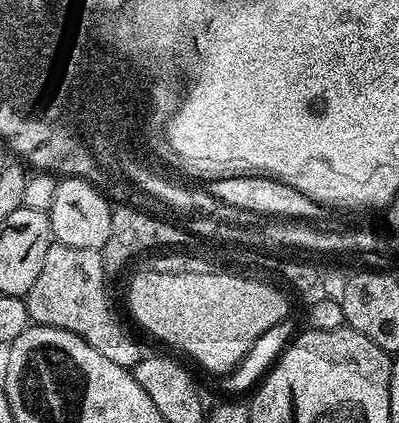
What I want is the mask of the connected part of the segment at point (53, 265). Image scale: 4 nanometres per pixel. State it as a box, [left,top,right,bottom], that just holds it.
[24,244,143,370]

